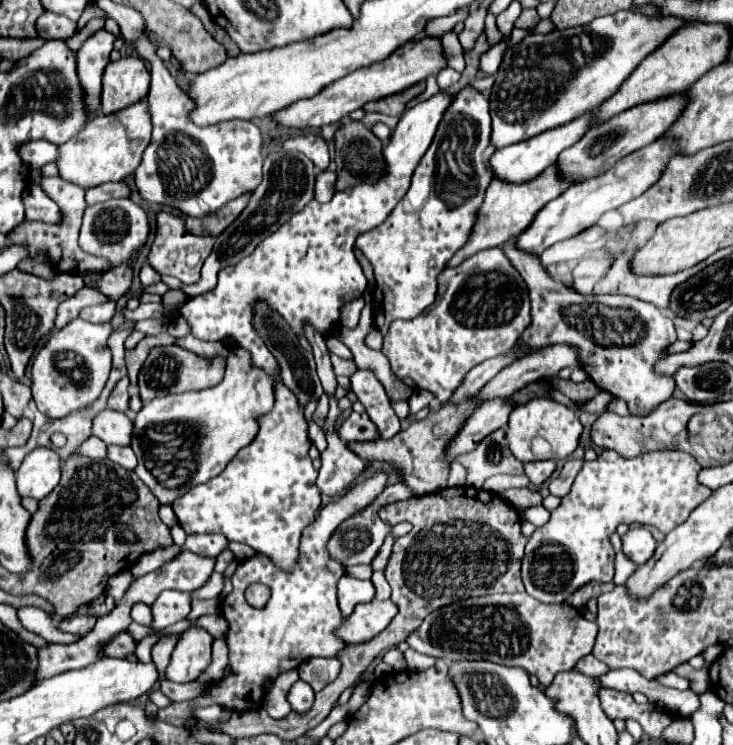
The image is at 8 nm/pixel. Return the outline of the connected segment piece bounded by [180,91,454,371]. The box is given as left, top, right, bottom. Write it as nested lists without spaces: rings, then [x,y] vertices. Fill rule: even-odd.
[[[440,91],[434,97],[414,105],[400,117],[400,123],[384,151],[388,173],[382,183],[358,185],[346,191],[338,191],[326,205],[308,203],[274,235],[268,235],[252,255],[234,267],[226,267],[212,291],[188,299],[180,309],[180,315],[188,319],[192,335],[204,341],[224,341],[232,337],[236,345],[246,347],[252,353],[252,359],[258,363],[258,367],[278,371],[278,361],[270,355],[262,339],[258,339],[250,323],[250,315],[254,315],[254,299],[266,299],[270,307],[276,307],[276,311],[286,321],[290,321],[290,327],[298,335],[302,335],[304,319],[310,321],[316,331],[320,331],[320,335],[326,335],[328,329],[334,333],[340,319],[340,307],[346,301],[362,295],[368,285],[362,267],[354,257],[352,247],[356,237],[386,221],[402,195],[406,195],[414,169],[430,147],[442,115],[450,107],[452,99],[454,95]]]

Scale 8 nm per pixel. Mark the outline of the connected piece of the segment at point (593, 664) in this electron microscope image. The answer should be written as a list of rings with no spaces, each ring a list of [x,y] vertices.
[[[594,655],[582,657],[582,659],[578,661],[576,669],[582,671],[582,673],[586,673],[586,675],[594,675],[594,677],[600,677],[600,675],[604,675],[606,671],[610,671],[610,667],[608,667],[606,663],[602,663],[602,661],[598,661]]]

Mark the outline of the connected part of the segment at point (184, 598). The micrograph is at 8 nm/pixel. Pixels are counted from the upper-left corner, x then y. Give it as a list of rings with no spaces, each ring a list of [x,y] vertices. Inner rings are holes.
[[[162,591],[152,603],[152,629],[164,631],[190,613],[190,595],[182,591]]]

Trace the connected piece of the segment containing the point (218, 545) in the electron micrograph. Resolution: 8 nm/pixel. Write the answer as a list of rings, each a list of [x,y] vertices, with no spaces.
[[[190,535],[184,547],[204,557],[216,557],[226,545],[228,541],[222,539],[220,535]]]

